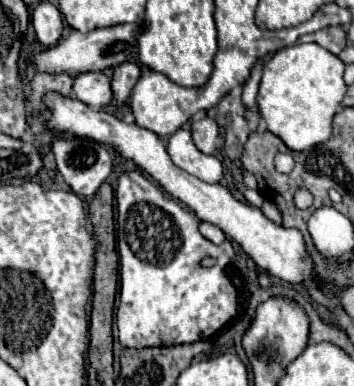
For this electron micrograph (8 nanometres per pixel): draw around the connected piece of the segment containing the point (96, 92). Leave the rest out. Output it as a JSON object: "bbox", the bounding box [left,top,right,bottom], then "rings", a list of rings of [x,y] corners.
{"bbox":[73,72,111,108],"rings":[[[83,72],[73,80],[73,94],[77,100],[93,106],[103,108],[111,102],[111,82],[103,72]]]}

